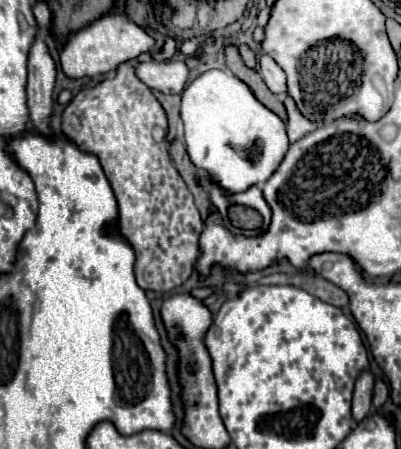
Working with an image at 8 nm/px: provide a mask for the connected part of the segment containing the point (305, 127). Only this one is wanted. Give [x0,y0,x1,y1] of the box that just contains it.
[283,94,317,142]

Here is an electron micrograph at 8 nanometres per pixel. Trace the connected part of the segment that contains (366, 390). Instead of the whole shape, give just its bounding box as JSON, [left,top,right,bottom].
[353,370,375,422]

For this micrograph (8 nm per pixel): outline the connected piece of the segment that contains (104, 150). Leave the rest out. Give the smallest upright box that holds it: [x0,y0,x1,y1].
[61,62,203,292]

